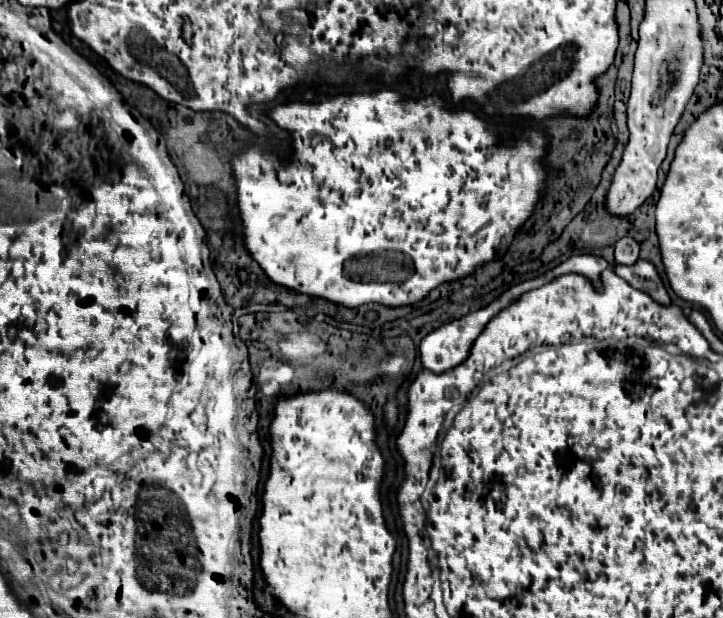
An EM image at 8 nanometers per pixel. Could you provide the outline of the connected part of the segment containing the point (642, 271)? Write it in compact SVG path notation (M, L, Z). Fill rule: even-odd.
M639 258L635 264L627 266L627 264L613 264L613 270L617 276L621 276L623 280L627 280L631 286L645 290L651 298L655 298L655 302L659 304L671 304L671 298L665 290L663 280L657 274L657 268L649 262Z

